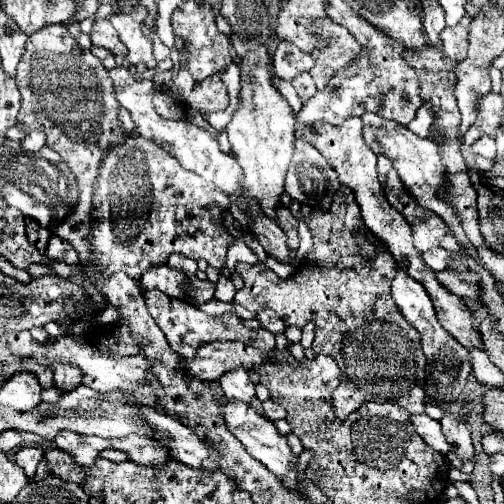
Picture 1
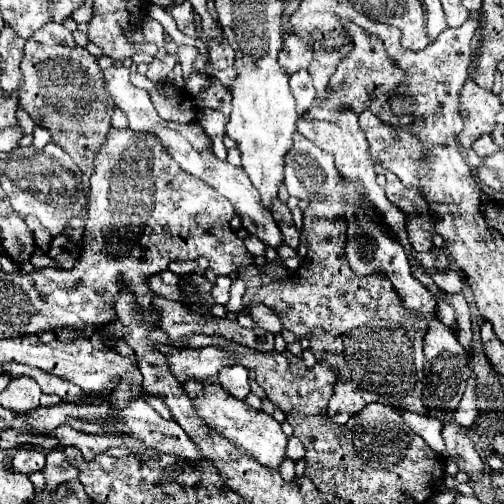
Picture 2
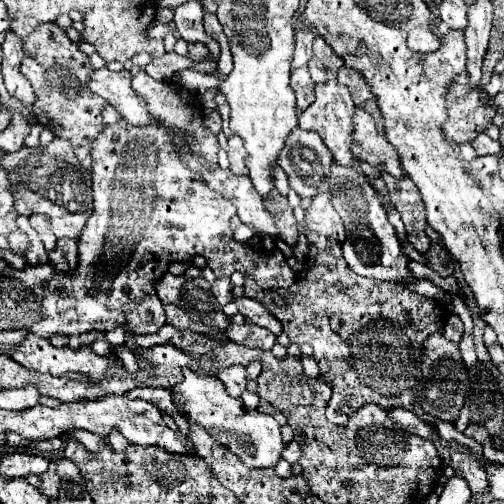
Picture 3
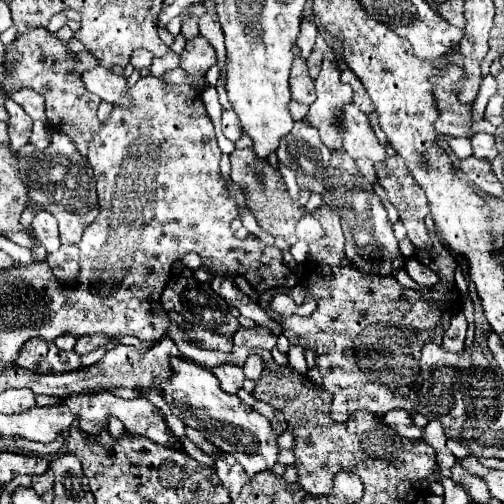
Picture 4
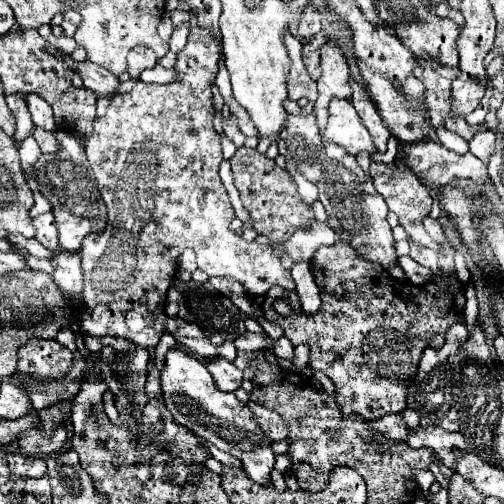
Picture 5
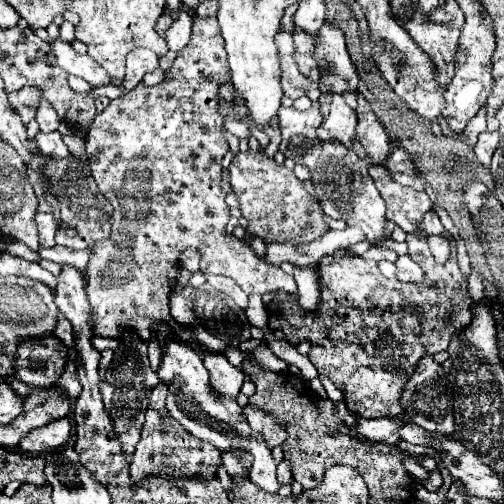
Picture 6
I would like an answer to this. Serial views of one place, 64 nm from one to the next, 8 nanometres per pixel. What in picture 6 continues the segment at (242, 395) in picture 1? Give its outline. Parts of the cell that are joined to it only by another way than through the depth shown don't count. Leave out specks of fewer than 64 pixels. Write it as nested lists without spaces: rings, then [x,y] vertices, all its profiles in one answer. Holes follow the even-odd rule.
[[[204,352],[202,362],[210,372],[212,388],[220,394],[236,398],[244,382],[244,372],[232,366],[224,354],[216,354],[216,352]]]

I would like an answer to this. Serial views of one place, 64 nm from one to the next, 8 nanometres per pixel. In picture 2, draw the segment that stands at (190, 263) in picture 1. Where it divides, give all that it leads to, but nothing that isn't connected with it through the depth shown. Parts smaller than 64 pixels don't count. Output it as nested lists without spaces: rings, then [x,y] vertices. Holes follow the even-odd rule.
[[[174,260],[170,262],[168,270],[175,273],[178,276],[185,276],[192,273],[198,267],[196,260]]]

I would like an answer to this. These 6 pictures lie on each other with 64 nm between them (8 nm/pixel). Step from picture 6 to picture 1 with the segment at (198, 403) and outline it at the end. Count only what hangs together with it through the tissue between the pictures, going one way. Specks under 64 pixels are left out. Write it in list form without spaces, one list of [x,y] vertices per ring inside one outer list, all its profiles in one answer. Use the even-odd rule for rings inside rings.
[[[240,400],[234,402],[226,402],[224,404],[224,424],[226,428],[246,446],[248,454],[254,456],[256,460],[260,460],[270,472],[274,472],[278,478],[284,478],[286,472],[290,470],[290,464],[296,462],[296,456],[292,454],[290,446],[286,444],[286,438],[276,430],[274,422],[268,420],[266,416],[260,416],[250,404],[244,404]]]

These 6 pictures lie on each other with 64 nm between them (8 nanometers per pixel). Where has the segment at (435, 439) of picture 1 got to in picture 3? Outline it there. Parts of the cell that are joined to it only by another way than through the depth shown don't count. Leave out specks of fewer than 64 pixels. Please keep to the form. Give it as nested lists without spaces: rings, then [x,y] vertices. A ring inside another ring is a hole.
[[[394,408],[394,410],[390,410],[388,416],[394,420],[394,424],[396,424],[400,430],[404,430],[404,432],[408,432],[408,434],[414,434],[414,436],[420,436],[420,438],[426,438],[426,440],[430,440],[430,438],[434,436],[434,428],[432,428],[430,424],[424,424],[424,422],[422,422],[414,412],[410,412],[410,410]]]

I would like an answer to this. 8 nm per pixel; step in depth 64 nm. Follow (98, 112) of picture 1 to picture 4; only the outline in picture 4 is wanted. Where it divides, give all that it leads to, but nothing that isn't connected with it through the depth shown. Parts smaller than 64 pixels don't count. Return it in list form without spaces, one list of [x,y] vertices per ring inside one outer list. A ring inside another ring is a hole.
[[[32,28],[26,34],[18,34],[14,40],[14,46],[20,52],[20,60],[4,74],[6,78],[4,90],[12,94],[20,88],[32,88],[38,94],[42,94],[46,100],[50,124],[52,124],[52,118],[58,118],[58,122],[54,124],[56,130],[60,130],[62,134],[68,134],[78,146],[78,150],[82,152],[82,156],[86,156],[86,146],[90,138],[96,134],[96,128],[100,126],[100,120],[96,118],[100,98],[92,96],[84,88],[80,76],[76,74],[76,62],[72,58],[72,52],[64,48],[62,40],[58,40],[44,28]]]

